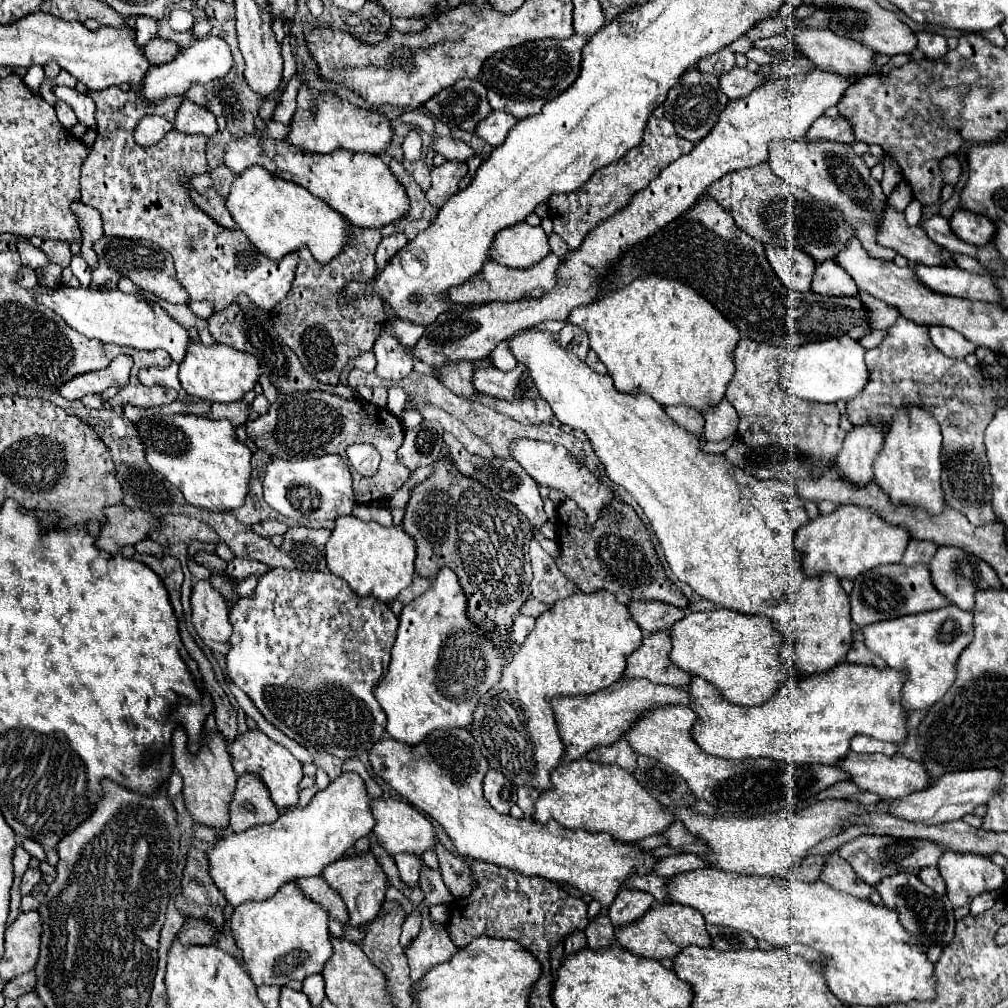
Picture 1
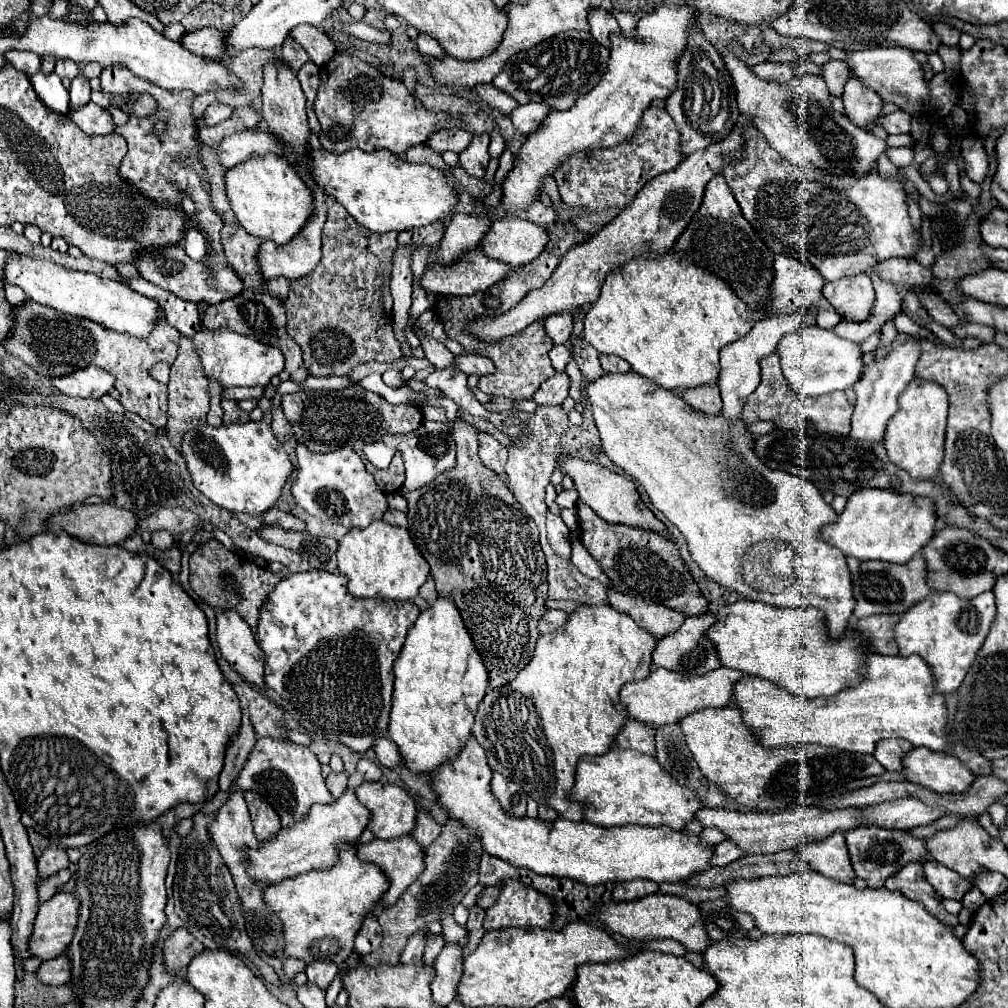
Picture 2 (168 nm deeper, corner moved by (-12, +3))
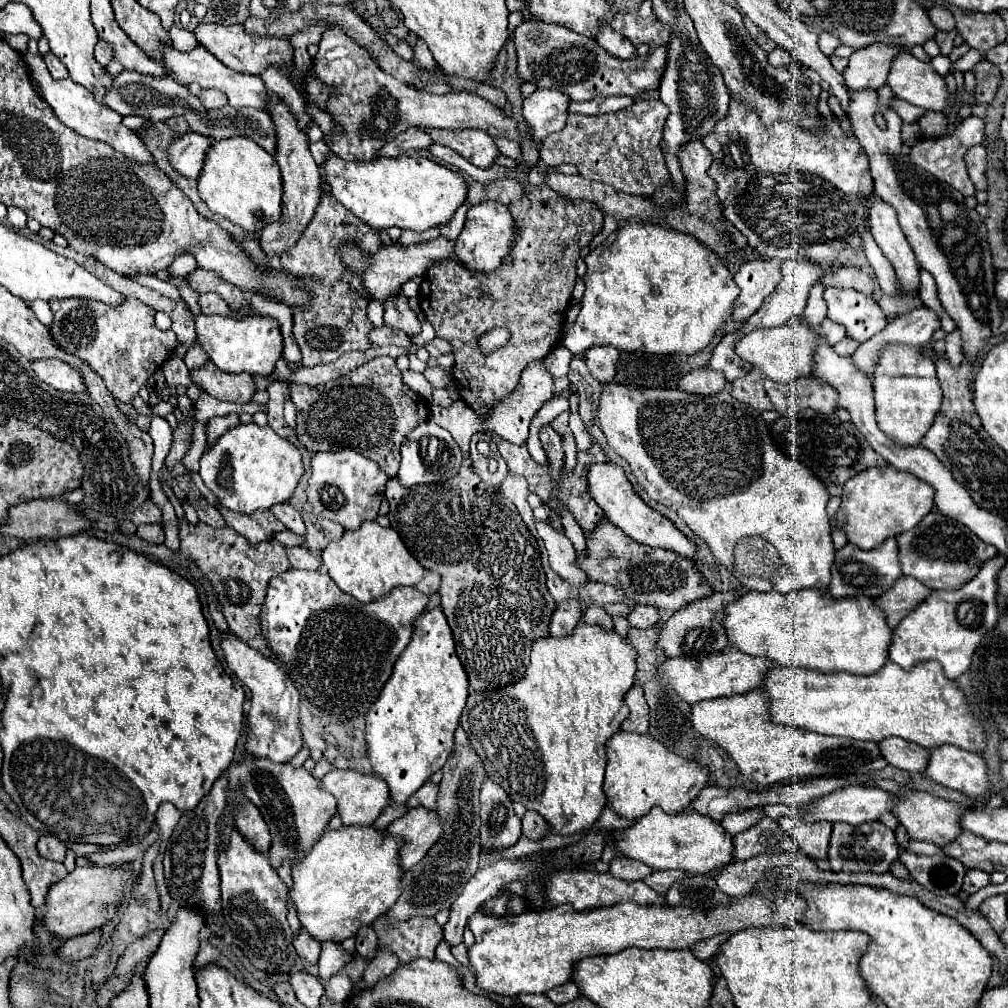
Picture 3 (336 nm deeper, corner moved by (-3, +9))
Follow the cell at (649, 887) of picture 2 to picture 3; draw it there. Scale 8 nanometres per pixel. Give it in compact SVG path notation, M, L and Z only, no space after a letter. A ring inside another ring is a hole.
M615 856L611 860L611 874L617 876L617 878L623 878L623 880L643 880L651 872L653 870L647 864L643 864L639 860L633 860L633 858Z

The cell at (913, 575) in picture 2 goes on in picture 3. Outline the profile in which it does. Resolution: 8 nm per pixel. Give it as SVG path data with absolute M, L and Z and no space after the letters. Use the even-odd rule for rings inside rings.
M887 538L879 546L871 550L861 550L855 544L847 542L841 550L835 552L835 562L831 566L831 584L829 594L833 598L847 598L847 596L881 596L885 590L889 590L895 580L901 576L901 564L897 558L897 542L895 538Z

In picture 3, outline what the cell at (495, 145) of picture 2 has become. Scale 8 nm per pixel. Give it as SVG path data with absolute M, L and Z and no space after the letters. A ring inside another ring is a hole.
M497 138L495 140L497 142L497 146L499 146L499 150L501 150L501 154L503 156L509 156L509 158L519 158L519 156L523 156L523 152L521 152L521 146L517 144L517 142L513 142L513 140L501 140L501 138Z

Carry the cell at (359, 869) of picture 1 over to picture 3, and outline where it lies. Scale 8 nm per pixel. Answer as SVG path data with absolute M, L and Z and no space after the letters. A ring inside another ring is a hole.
M417 806L387 828L387 834L405 840L401 848L403 870L409 870L417 862L421 862L429 852L429 848L441 838L443 826L441 818L437 816L439 816L437 810L427 810L425 806Z

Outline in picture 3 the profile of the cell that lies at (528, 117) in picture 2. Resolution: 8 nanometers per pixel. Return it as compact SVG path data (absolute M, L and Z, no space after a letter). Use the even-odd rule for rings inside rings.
M539 88L523 100L523 118L531 126L531 132L539 146L547 134L557 132L565 126L569 102L571 100L567 94L549 88Z

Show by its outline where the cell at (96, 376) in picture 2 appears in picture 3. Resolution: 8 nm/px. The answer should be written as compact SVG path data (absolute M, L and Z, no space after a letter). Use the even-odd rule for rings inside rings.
M33 360L31 368L45 384L53 386L55 390L85 392L85 384L81 382L79 374L61 360Z

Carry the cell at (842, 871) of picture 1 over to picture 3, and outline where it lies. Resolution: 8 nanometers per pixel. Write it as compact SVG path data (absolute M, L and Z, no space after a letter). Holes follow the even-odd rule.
M779 818L779 826L799 844L799 848L811 858L827 858L827 846L831 838L829 822L799 822L795 818Z

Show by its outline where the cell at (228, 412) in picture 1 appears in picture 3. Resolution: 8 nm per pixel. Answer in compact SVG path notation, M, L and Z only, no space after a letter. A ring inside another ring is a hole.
M227 414L227 416L215 416L207 422L207 446L215 444L221 434L225 434L227 430L239 426L239 414Z

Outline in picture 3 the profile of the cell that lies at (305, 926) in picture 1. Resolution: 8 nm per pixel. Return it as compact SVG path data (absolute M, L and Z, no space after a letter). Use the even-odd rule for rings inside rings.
M343 826L341 830L327 830L313 846L313 852L293 868L293 890L289 892L287 902L297 906L301 926L319 942L343 942L345 938L355 936L361 926L371 926L373 920L385 914L403 892L405 872L399 862L401 846L401 838L391 838L385 830L375 826Z

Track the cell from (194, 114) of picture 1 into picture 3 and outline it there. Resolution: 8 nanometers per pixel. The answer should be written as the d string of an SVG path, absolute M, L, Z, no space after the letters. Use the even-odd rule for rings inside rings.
M215 88L203 90L203 92L201 92L201 96L199 96L199 100L201 100L201 104L203 104L205 108L221 108L221 106L225 106L225 104L227 104L225 94L223 94L223 92L219 92L219 90L215 90Z

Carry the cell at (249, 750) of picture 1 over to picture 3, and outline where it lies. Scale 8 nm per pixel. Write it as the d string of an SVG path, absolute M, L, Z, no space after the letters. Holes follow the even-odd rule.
M241 756L229 766L229 788L243 792L245 798L249 798L261 810L273 838L269 862L275 870L285 860L289 860L291 866L303 862L337 812L335 798L327 790L321 790L311 772L305 768L293 768L289 764L273 764L269 760Z

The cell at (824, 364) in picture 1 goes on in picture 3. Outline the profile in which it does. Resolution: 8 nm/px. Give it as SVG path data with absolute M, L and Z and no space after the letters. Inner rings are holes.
M807 324L793 326L773 326L773 328L757 328L749 334L743 334L735 342L737 356L759 368L773 382L791 382L797 376L809 376L813 366L813 350L817 344L817 334Z

